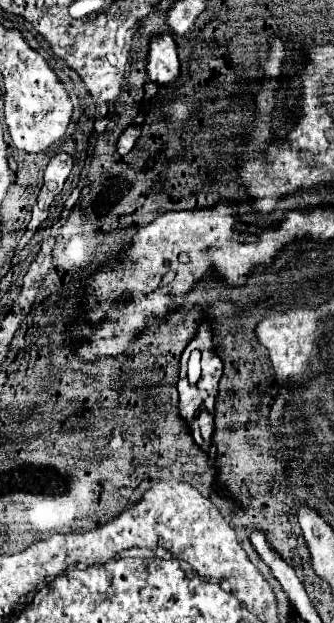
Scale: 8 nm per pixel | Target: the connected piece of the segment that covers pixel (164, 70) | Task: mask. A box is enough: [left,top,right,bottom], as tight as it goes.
[147,35,181,85]

